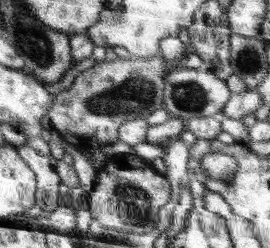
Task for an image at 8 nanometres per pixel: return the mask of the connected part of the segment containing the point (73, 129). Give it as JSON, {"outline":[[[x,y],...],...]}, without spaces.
{"outline":[[[159,53],[149,58],[132,56],[111,62],[105,60],[80,72],[69,89],[53,97],[52,106],[47,112],[56,138],[82,153],[120,141],[118,129],[123,123],[134,119],[147,121],[153,111],[162,108],[163,78],[171,69],[172,63]]]}

